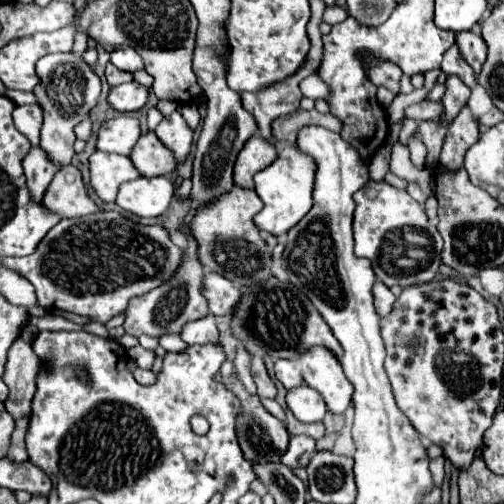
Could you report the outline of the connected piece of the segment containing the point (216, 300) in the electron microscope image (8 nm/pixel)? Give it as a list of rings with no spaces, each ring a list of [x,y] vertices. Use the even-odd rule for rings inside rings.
[[[206,273],[202,293],[210,303],[210,313],[216,317],[232,317],[234,307],[240,303],[242,297],[234,283],[218,273]]]

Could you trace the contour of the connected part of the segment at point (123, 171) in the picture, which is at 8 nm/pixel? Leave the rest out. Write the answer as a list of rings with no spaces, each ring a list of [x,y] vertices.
[[[96,151],[90,157],[90,183],[96,189],[98,197],[106,203],[114,203],[118,187],[126,181],[138,179],[140,171],[124,155]]]

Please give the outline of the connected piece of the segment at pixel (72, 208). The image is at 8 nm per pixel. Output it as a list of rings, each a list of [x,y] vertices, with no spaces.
[[[74,165],[62,167],[44,193],[44,205],[58,211],[60,217],[80,217],[90,215],[98,207],[88,197],[82,173]]]

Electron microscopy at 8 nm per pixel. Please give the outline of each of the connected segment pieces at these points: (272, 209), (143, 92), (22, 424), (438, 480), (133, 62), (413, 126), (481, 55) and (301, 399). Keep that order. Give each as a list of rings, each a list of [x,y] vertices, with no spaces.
[[[298,147],[280,149],[276,161],[270,167],[262,169],[258,175],[254,175],[256,193],[264,201],[264,209],[254,217],[254,223],[264,231],[274,233],[276,237],[280,237],[290,227],[294,227],[312,207],[314,171],[316,171],[314,159],[302,153]]]
[[[136,81],[116,85],[110,89],[108,103],[120,113],[134,113],[148,103],[148,89]]]
[[[28,419],[16,421],[16,431],[12,435],[12,443],[10,443],[10,451],[8,451],[8,457],[12,457],[14,461],[26,461],[28,459],[26,445],[24,445],[26,431],[28,431]]]
[[[438,457],[430,463],[430,471],[434,475],[434,483],[436,485],[442,485],[442,479],[444,479],[444,457]]]
[[[120,45],[112,51],[112,63],[118,67],[118,69],[124,69],[124,71],[138,71],[142,69],[142,57],[128,45]]]
[[[405,118],[402,122],[402,127],[400,131],[400,138],[399,138],[400,142],[403,145],[407,146],[408,139],[412,135],[416,135],[417,132],[418,132],[418,128],[416,122],[410,118]]]
[[[462,31],[456,35],[456,43],[458,43],[466,63],[474,69],[474,75],[478,75],[484,61],[486,61],[486,45],[480,39],[480,35],[474,35],[470,31]]]
[[[308,385],[290,389],[288,395],[286,395],[286,403],[288,403],[290,411],[294,413],[294,417],[300,423],[322,421],[326,411],[328,411],[322,395],[318,391],[314,391],[312,387],[308,387]]]

